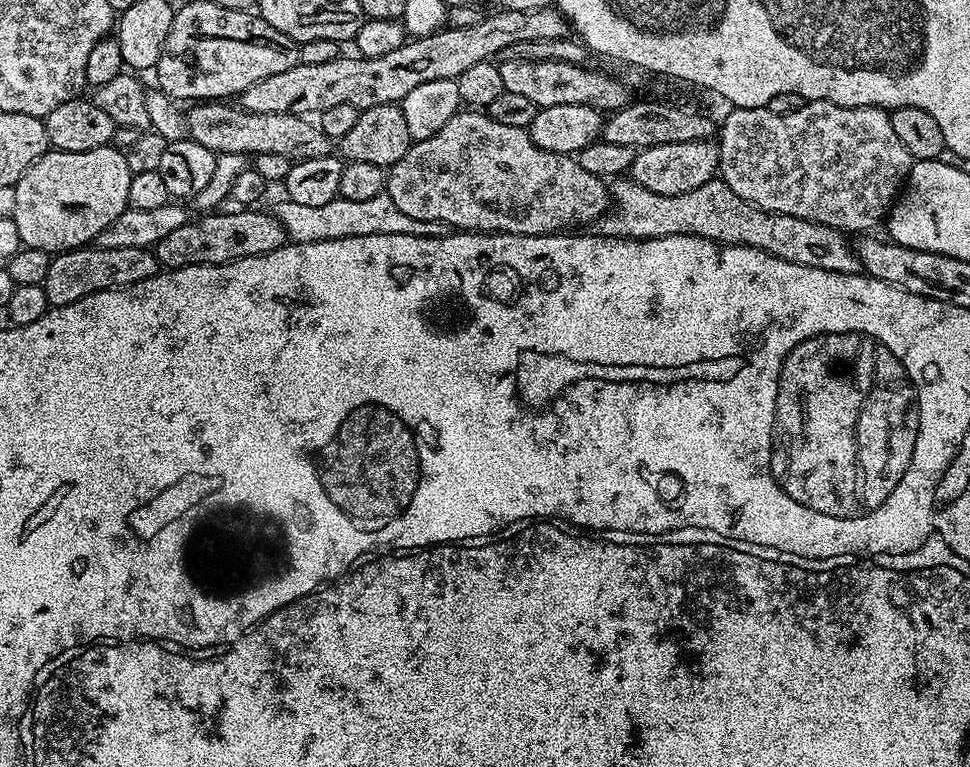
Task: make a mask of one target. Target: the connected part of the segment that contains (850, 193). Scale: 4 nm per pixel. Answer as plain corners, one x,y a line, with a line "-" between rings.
810,100
803,104
798,110
794,110
794,114
774,114
768,108
732,108
729,111
729,116
725,118
724,124
719,125
718,128
718,143
720,146
720,171
718,173
719,179
724,181
726,186
730,186
730,190
734,190
734,194
738,194
738,198
746,198
746,202
750,202
754,206
758,206
762,210
767,212
777,212
778,214
790,214
794,218
806,218
810,222
818,222
819,224
825,224
831,228
838,228
845,234
853,234
852,232
864,232
860,234
868,234
872,227
876,223
883,221
887,217
895,199
900,195
908,178
908,171
911,170
914,163
910,150
906,150
906,146
902,146
901,140
894,134
894,126
890,126
890,115
885,109
882,108
847,108
846,106
838,106
837,104
831,104
825,100

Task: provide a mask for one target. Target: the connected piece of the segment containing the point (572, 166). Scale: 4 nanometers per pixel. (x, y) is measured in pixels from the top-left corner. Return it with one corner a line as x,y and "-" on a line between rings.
459,110
457,111
448,122
436,134
425,140
418,140
413,142
412,145
406,150
406,154
402,154
402,158
398,158
398,162
392,165
391,168
387,169
386,172
386,195
394,202
394,206
398,206
398,210
402,210
402,214
406,214
409,218
418,218
422,222
446,222
449,229
452,230
463,230
466,232
483,232
485,234
507,234
509,236
550,236
553,234
564,234
569,230
580,230
585,226
591,226
600,219
601,216
605,215
610,208
610,188
607,183
601,177
590,174
590,170
582,170
579,159
575,155
563,156
557,152
551,152
550,150
542,150
537,144
529,138
525,129
519,128
518,126
505,126
502,122
494,122
494,118
488,116
487,111
484,110

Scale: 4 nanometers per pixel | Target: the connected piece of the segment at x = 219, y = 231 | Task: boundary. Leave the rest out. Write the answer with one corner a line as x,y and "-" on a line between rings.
216,210
211,214
189,219
188,223
178,226
178,230
166,234
166,238
162,238
162,242
158,242
154,249
161,269
171,270
199,264
231,264
233,260
241,260
247,256
270,254
270,250
278,250
286,242
284,227
271,211
224,211

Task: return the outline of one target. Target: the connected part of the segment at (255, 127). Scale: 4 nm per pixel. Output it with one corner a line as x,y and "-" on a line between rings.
196,102
187,109
191,139
217,154
286,154
293,162
322,158
333,151
333,141
311,119
290,114
254,114
239,107
227,108
224,102

